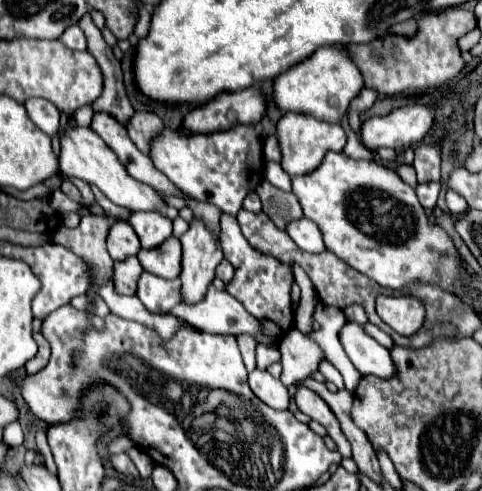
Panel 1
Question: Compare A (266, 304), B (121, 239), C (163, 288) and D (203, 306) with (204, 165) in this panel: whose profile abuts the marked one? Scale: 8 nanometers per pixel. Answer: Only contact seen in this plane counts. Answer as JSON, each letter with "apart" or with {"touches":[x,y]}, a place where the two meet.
{"A":{"touches":[228,214]},"B":"apart","C":"apart","D":"apart"}

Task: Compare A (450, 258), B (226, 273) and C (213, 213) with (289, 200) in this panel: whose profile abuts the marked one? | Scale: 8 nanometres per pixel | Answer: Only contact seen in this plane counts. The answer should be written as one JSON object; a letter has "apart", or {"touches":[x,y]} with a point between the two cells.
{"A":{"touches":[298,202]},"B":"apart","C":"apart"}

